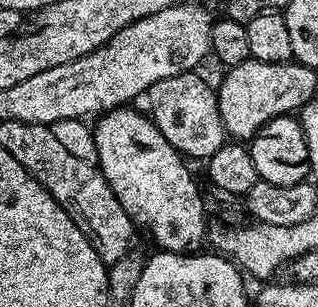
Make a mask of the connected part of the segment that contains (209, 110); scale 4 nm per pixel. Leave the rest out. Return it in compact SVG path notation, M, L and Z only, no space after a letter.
M191 71L168 79L160 79L148 90L149 97L148 113L154 126L183 158L205 159L220 151L222 145L227 144L228 134L220 119L218 94L198 77L197 72Z

